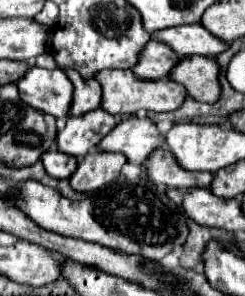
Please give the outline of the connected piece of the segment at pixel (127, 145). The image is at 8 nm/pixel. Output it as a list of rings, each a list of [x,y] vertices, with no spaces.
[[[129,117],[121,121],[105,139],[101,139],[97,149],[123,153],[129,163],[145,163],[149,155],[165,143],[165,137],[157,131],[151,119]]]

